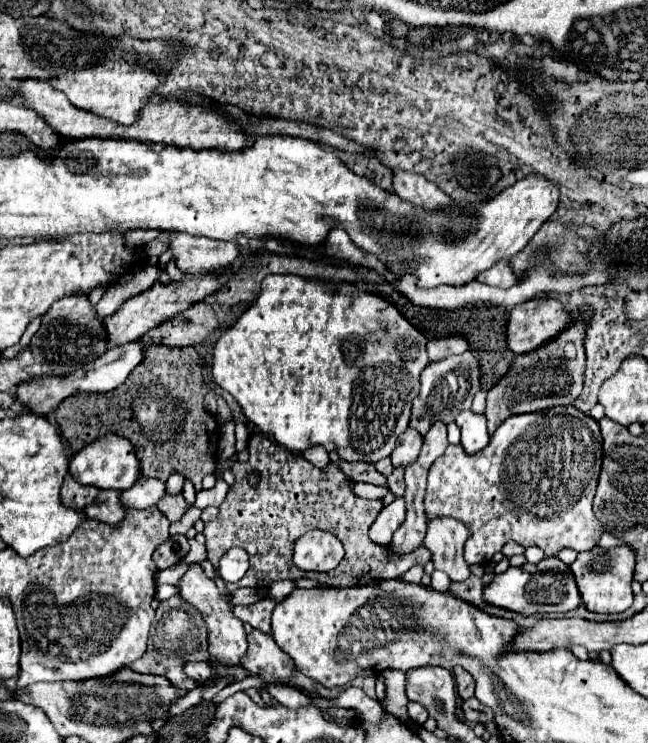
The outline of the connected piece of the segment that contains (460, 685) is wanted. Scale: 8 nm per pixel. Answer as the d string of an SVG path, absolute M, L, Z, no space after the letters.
M463 667L453 669L455 685L457 685L457 694L461 700L467 700L474 696L475 681Z

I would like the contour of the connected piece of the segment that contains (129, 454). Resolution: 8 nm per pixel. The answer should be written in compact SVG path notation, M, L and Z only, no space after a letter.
M111 433L97 437L93 443L85 445L73 457L69 471L75 477L75 481L79 481L83 485L93 485L99 489L119 489L119 491L129 489L141 475L133 445L127 439L123 439L119 435L111 435Z

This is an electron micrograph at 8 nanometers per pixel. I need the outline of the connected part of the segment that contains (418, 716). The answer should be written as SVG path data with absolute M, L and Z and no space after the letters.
M409 703L407 709L409 709L409 717L411 717L415 723L419 723L419 725L423 725L423 723L427 721L427 717L429 717L427 709L425 709L423 705L419 705L419 703Z

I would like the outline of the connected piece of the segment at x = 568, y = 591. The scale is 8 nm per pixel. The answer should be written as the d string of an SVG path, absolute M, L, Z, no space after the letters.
M545 557L537 565L525 563L523 567L509 567L505 573L495 575L495 579L483 589L483 601L515 613L547 617L563 615L581 605L575 579L571 577L571 569L557 557Z

